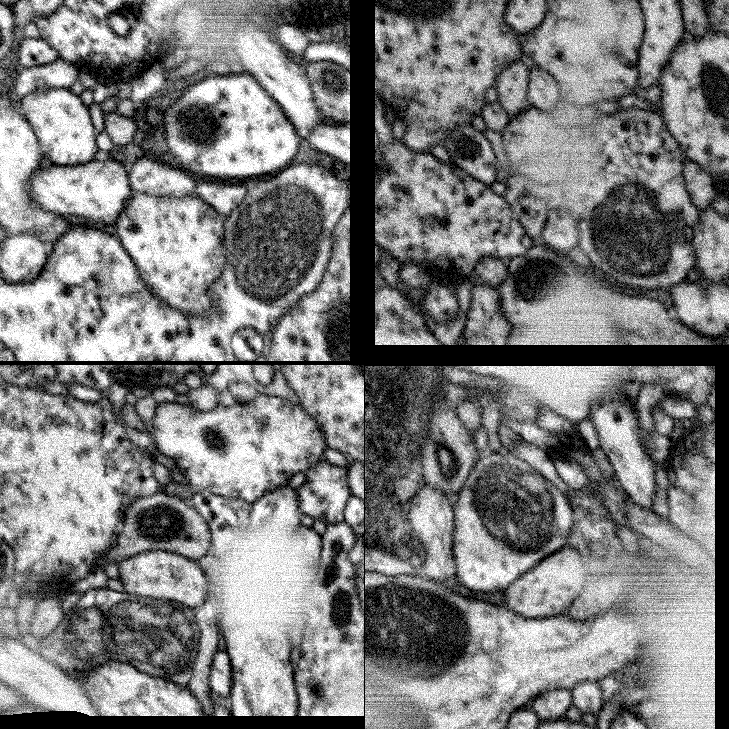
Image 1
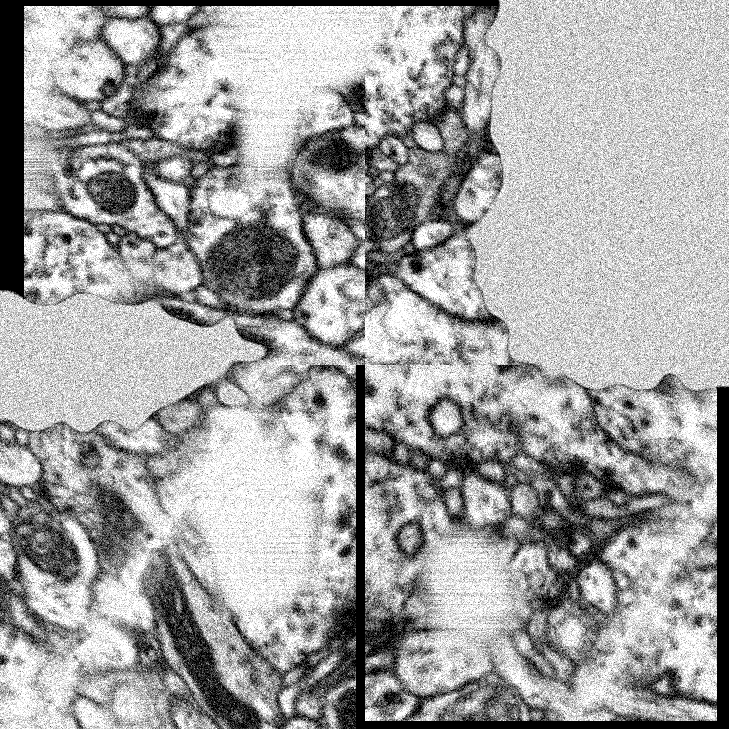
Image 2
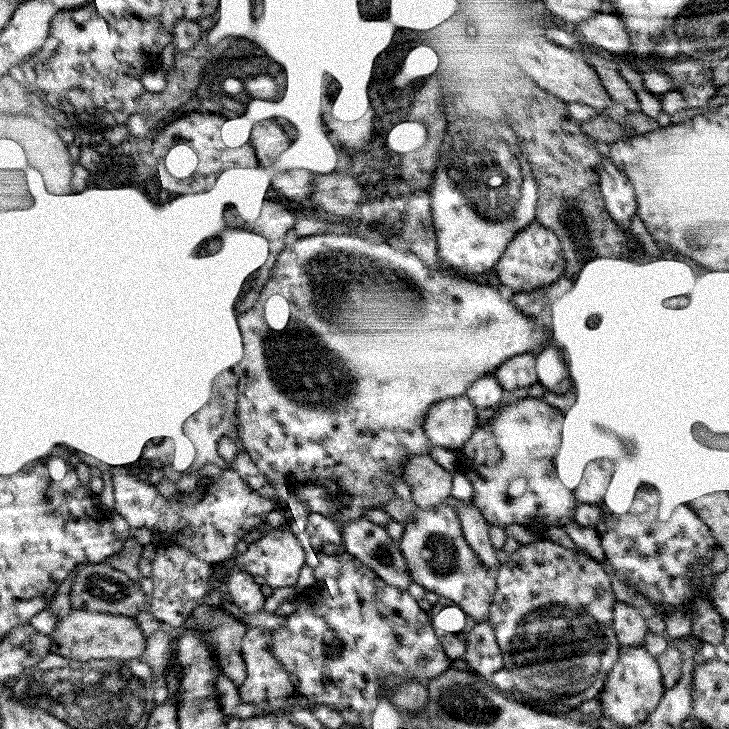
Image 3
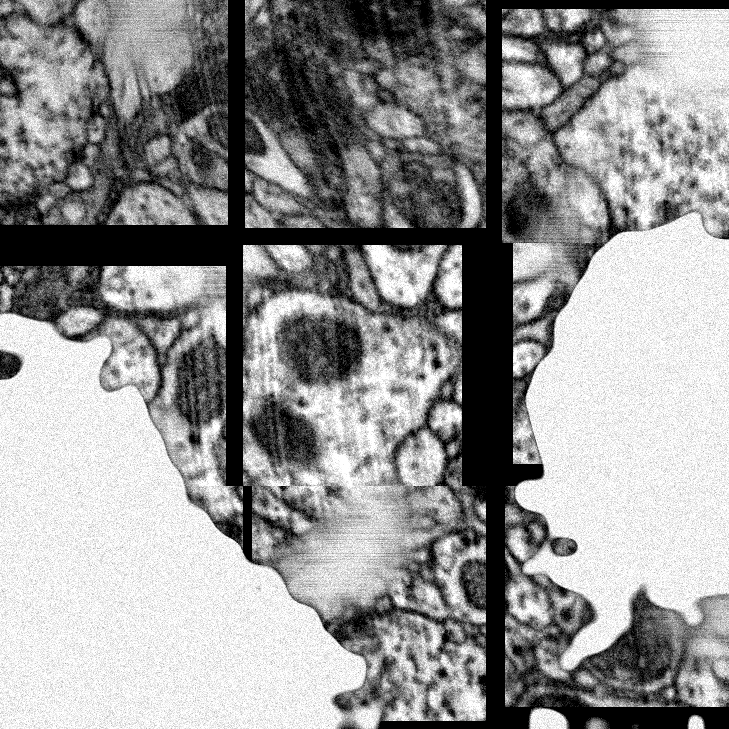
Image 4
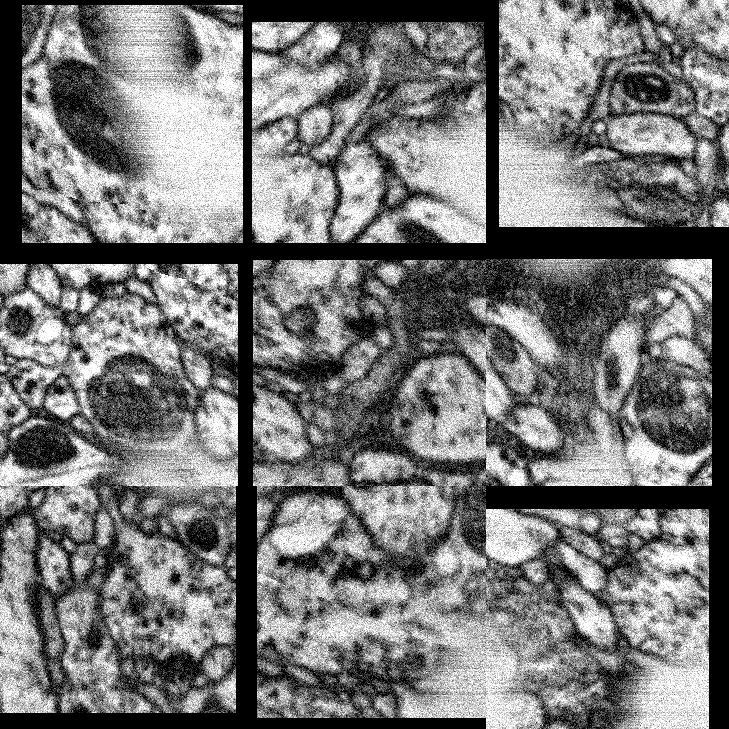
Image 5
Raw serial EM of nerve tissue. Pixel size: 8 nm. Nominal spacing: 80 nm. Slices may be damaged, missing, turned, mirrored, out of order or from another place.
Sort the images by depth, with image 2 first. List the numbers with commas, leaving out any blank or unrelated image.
2, 4, 3, 5, 1

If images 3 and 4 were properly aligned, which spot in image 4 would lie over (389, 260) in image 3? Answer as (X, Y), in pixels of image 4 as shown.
(335, 306)

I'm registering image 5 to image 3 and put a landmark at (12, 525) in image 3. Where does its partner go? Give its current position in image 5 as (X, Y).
(543, 20)

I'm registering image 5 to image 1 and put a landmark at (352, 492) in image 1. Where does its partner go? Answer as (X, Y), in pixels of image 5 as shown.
(97, 506)

